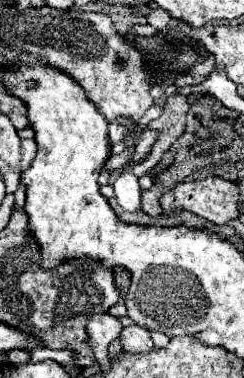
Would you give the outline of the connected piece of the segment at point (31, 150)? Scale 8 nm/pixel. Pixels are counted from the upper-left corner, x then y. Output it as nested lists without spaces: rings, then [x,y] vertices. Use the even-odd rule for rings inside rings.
[[[22,139],[22,161],[20,161],[20,171],[28,171],[32,165],[32,157],[36,155],[36,143],[34,139]]]

